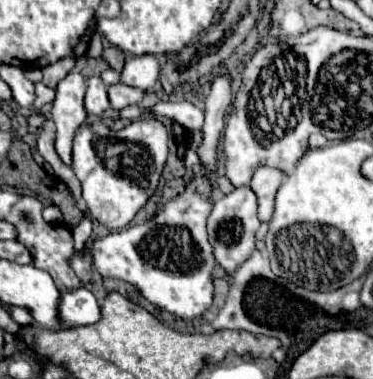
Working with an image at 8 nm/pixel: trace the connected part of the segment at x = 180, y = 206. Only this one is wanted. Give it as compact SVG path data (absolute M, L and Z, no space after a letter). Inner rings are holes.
M192 177L184 193L178 193L168 203L164 203L164 207L158 211L154 219L142 225L134 225L134 227L116 231L112 235L106 235L104 239L94 241L92 247L86 247L84 251L92 257L92 263L102 277L122 279L134 285L140 291L140 295L146 297L152 305L166 309L168 313L180 319L192 321L200 317L212 305L212 297L214 297L216 259L214 259L212 245L208 241L208 231L206 231L206 219L208 219L208 213L212 211L210 197L212 197L210 177Z

